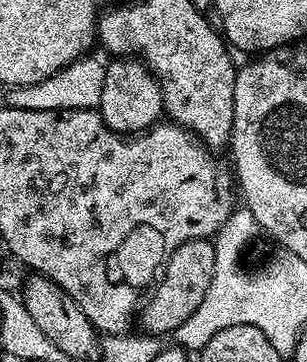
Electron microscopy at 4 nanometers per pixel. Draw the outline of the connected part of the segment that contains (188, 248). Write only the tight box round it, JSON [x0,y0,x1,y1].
[138,238,214,336]

